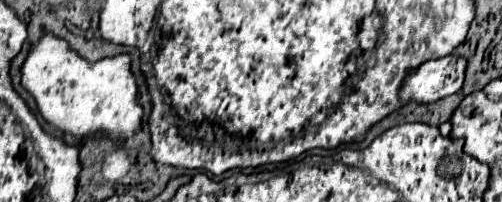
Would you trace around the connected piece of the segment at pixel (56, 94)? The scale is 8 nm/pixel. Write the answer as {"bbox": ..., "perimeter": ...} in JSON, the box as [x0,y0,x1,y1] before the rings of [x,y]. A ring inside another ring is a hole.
{"bbox":[22,34,142,140],"perimeter":[[[46,34],[38,44],[32,46],[30,56],[22,66],[22,86],[34,96],[42,116],[62,132],[86,136],[102,130],[110,138],[126,140],[140,128],[142,108],[138,104],[138,90],[130,72],[128,54],[118,54],[114,58],[104,58],[90,64],[70,50],[64,40]],[[50,72],[66,72],[66,82],[70,82],[70,74],[76,74],[76,84],[68,86],[66,90],[54,86],[54,76],[50,80]]]}

